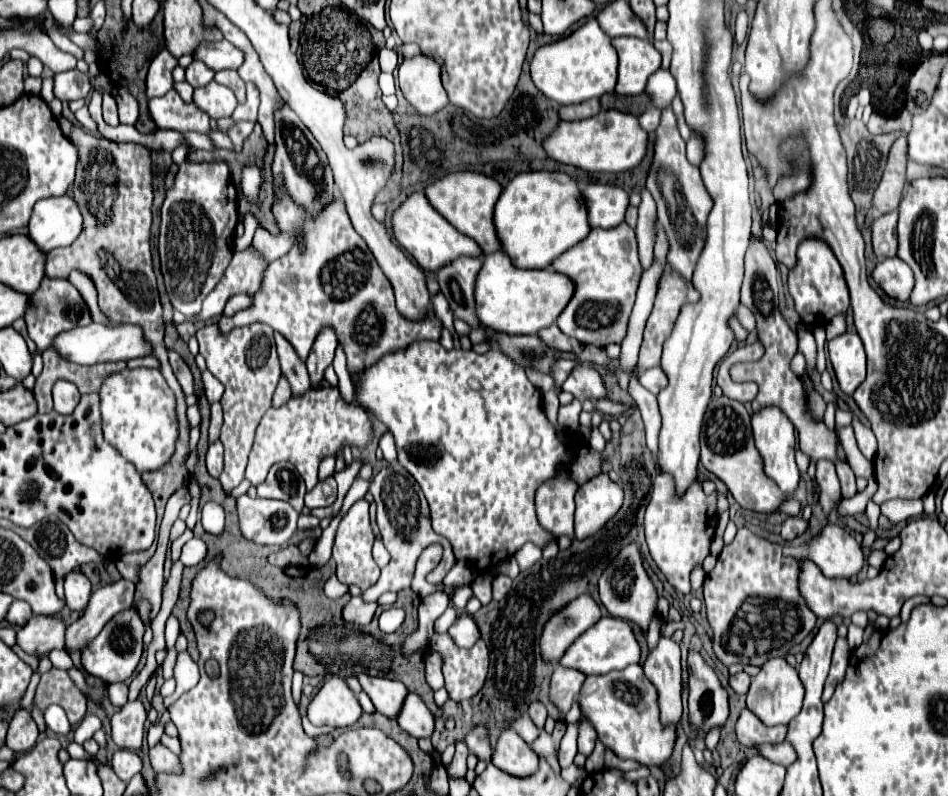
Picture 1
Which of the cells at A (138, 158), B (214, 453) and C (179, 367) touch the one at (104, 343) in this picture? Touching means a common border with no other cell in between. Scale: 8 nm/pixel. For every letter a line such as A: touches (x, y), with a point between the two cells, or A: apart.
A: touches (143, 332)
B: apart
C: apart

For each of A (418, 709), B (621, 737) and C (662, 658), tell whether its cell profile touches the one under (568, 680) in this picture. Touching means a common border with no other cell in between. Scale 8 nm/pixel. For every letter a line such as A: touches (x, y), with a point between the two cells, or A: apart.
A: apart
B: touches (581, 687)
C: apart

